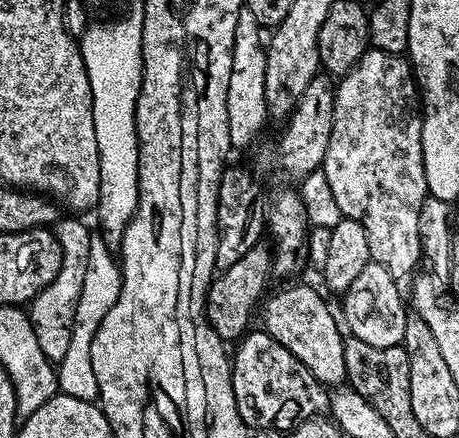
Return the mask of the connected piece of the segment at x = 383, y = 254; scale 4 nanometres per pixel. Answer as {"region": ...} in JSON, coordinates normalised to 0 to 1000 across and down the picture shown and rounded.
{"region":[[[802,110],[782,146],[743,178],[728,210],[725,299],[717,308],[717,345],[708,345],[699,379],[708,406],[745,493],[782,505],[795,518],[810,598],[839,610],[839,619],[863,637],[893,635],[906,621],[902,614],[917,605],[922,573],[911,509],[919,468],[935,452],[917,326],[917,221],[908,210],[895,142],[865,121]]]}

